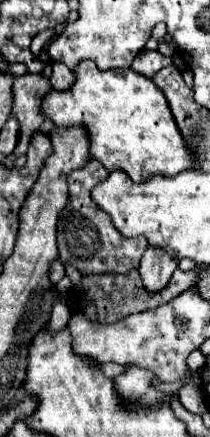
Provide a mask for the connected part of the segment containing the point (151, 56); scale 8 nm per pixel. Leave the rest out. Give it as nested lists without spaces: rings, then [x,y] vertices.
[[[145,49],[141,55],[135,57],[131,69],[133,69],[135,73],[141,73],[141,75],[147,77],[147,79],[153,79],[153,73],[161,71],[161,69],[167,67],[167,65],[171,65],[171,57],[165,57],[165,55],[161,55],[159,51],[147,51],[147,49]]]

